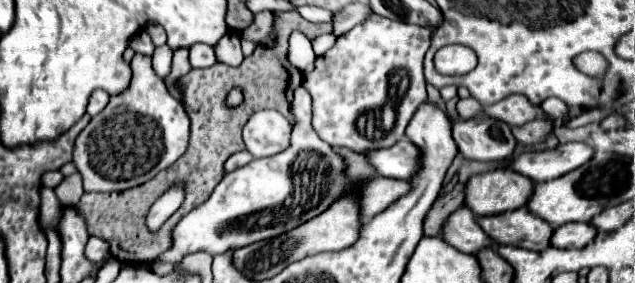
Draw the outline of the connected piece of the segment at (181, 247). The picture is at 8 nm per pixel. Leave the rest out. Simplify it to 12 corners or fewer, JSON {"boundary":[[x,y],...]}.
{"boundary":[[294,90],[290,146],[228,172],[160,262],[280,236],[352,188]]}

